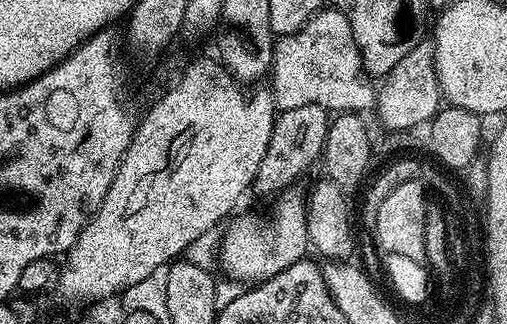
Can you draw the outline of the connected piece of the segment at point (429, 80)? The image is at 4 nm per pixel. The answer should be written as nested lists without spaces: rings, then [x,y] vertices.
[[[421,41],[418,45],[414,45],[414,49],[410,49],[410,53],[406,53],[406,57],[402,57],[402,61],[398,61],[398,65],[394,65],[394,69],[390,69],[390,73],[383,76],[381,83],[384,84],[379,84],[374,111],[375,114],[380,114],[381,125],[389,127],[392,131],[408,131],[411,127],[420,126],[423,128],[442,106],[440,82],[436,76],[434,49],[431,42]]]

